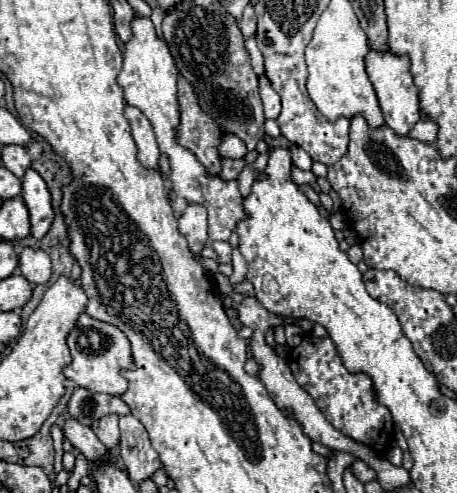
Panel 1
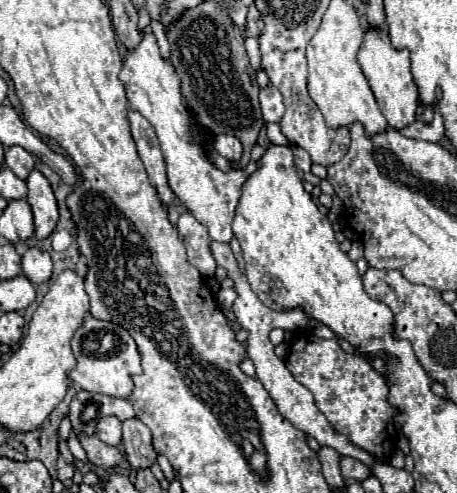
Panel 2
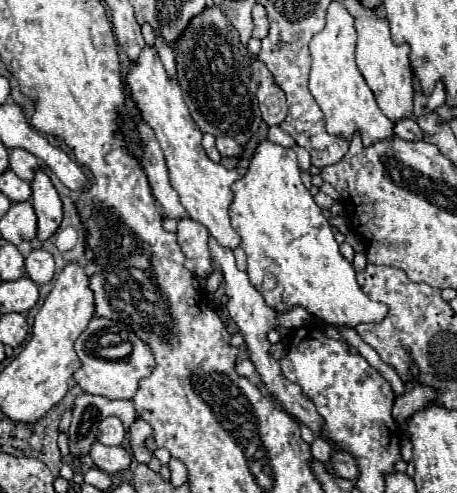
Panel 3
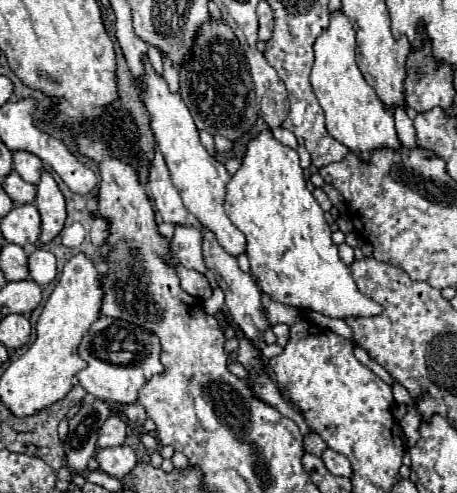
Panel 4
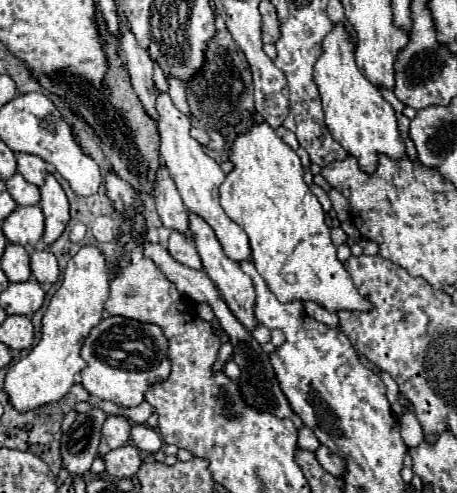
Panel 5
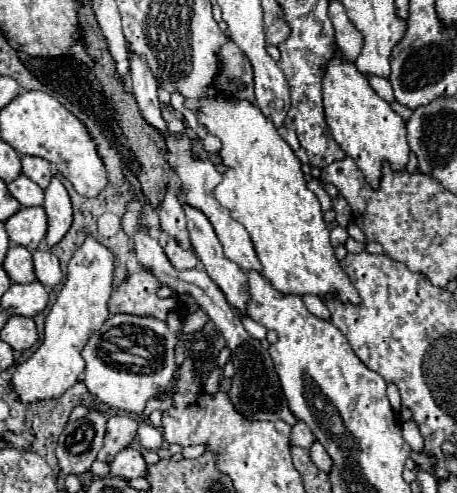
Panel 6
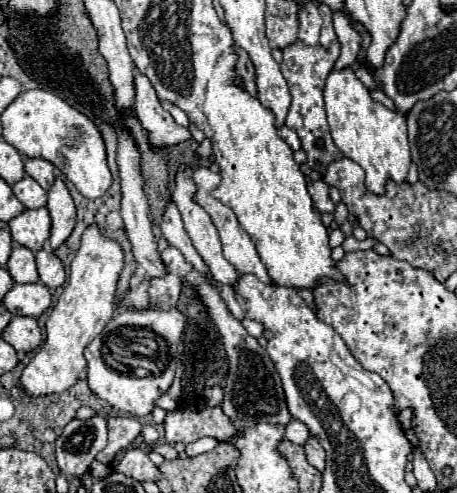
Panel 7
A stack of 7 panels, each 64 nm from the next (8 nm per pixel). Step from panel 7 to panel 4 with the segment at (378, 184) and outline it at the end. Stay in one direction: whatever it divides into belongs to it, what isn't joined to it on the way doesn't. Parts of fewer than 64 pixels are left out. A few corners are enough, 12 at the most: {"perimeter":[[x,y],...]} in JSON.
{"perimeter":[[342,10],[314,42],[328,134],[368,160],[400,148],[394,116],[356,66]]}

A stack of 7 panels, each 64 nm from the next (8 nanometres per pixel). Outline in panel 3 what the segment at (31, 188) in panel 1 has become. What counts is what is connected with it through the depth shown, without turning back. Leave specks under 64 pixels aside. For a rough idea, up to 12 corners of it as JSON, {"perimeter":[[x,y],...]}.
{"perimeter":[[36,170],[32,206],[38,240],[44,242],[62,222],[62,202],[50,178]]}

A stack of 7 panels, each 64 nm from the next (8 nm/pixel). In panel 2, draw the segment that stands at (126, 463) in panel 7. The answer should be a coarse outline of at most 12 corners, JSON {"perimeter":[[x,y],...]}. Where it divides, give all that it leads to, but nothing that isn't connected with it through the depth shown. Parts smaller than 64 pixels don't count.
{"perimeter":[[74,432],[88,460],[100,468],[120,464],[118,448],[94,434]]}

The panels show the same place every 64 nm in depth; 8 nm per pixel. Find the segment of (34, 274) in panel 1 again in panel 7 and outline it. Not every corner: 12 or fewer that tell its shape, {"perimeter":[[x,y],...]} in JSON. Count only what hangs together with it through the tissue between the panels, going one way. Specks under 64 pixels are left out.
{"perimeter":[[52,250],[36,252],[40,282],[56,290],[66,280]]}

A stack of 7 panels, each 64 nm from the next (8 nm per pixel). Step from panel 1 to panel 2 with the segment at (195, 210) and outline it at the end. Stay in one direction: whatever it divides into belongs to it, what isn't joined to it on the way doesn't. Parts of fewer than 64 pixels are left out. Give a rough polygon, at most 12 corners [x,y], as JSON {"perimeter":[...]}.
{"perimeter":[[186,212],[178,220],[188,262],[204,278],[216,272],[210,236],[202,222]]}

